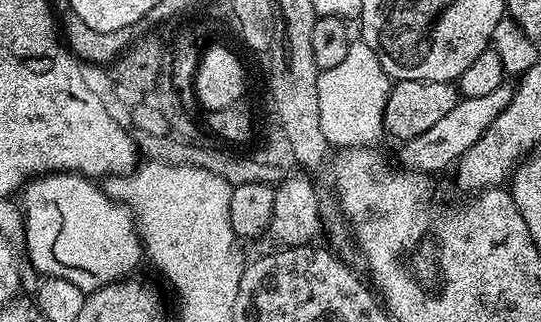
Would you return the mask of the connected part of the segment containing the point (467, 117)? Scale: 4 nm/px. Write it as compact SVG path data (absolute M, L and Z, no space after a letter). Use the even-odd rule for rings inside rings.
M505 84L501 88L497 88L497 92L489 92L489 96L460 97L459 103L442 120L437 120L437 124L433 124L433 128L428 128L427 131L406 139L400 145L403 146L399 150L399 158L403 161L400 162L402 169L435 176L438 175L438 170L443 170L446 166L454 167L458 163L459 157L465 152L469 152L469 148L473 148L473 144L477 144L477 140L481 140L481 136L489 128L489 124L493 124L493 120L497 120L497 116L501 116L501 112L511 100L512 93L512 87Z

